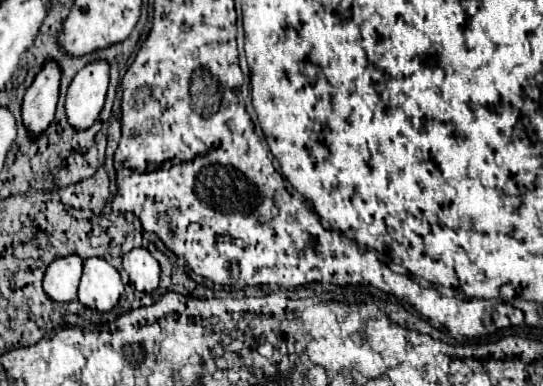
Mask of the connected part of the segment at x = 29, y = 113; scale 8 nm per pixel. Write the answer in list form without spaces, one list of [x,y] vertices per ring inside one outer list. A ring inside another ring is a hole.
[[[47,62],[45,68],[37,74],[35,82],[29,86],[21,106],[21,118],[25,130],[29,130],[29,138],[37,138],[37,134],[43,134],[53,122],[59,96],[59,78],[61,72],[57,64]]]

